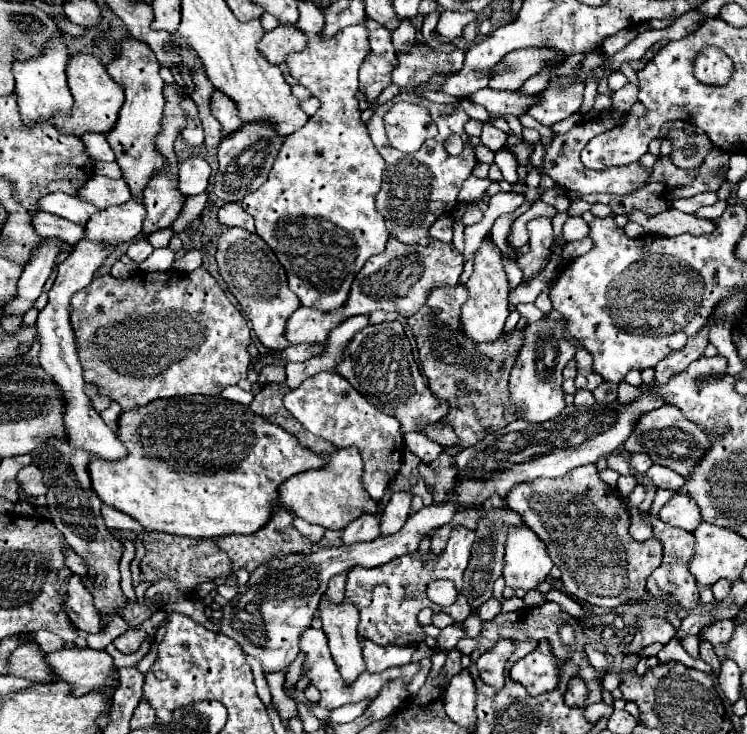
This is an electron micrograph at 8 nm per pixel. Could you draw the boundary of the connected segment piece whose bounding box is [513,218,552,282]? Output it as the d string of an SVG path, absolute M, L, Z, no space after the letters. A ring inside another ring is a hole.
M536 218L536 220L530 220L528 222L528 236L530 236L530 252L522 254L517 251L513 252L516 254L516 264L522 268L524 272L524 282L534 278L536 274L542 272L542 268L550 262L552 258L552 252L550 252L550 246L552 246L552 220L550 218Z

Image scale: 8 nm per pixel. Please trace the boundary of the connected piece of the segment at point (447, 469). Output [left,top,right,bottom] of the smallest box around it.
[418,452,456,504]

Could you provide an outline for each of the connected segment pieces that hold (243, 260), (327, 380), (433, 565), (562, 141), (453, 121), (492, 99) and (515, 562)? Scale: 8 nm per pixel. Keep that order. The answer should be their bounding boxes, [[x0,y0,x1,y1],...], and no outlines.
[[216,228,300,352],[284,372,404,502],[344,526,476,646],[526,110,652,196],[366,92,476,244],[470,88,540,116],[504,528,552,590]]

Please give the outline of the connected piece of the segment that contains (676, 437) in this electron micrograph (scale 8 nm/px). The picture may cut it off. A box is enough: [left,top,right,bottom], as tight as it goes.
[624,406,710,478]

